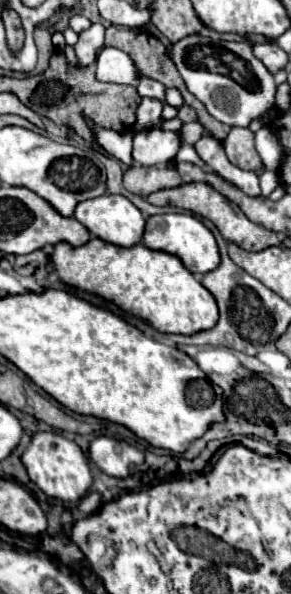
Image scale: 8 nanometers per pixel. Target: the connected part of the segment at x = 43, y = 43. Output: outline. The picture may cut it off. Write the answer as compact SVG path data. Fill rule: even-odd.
M37 27L35 29L35 37L37 37L37 49L39 49L39 61L37 61L37 67L29 73L29 75L39 75L43 73L47 67L49 67L49 57L51 53L55 51L53 43L51 43L51 33L43 27Z

